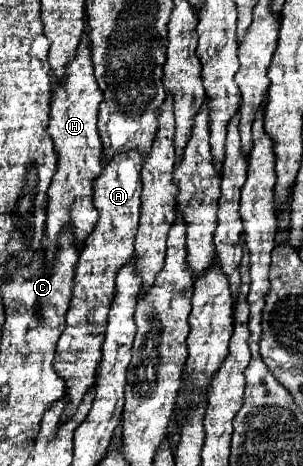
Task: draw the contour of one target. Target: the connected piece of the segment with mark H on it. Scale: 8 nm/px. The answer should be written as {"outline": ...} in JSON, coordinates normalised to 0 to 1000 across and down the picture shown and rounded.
{"outline":[[[290,69],[271,73],[251,120],[218,137],[211,167],[178,172],[165,193],[172,193],[172,206],[165,206],[158,288],[172,292],[178,318],[191,326],[191,361],[158,403],[158,451],[152,451],[158,459],[152,545],[158,554],[172,554],[172,528],[185,528],[191,498],[211,485],[238,481],[251,498],[251,519],[271,528],[271,511],[297,502],[297,494],[310,489],[310,476],[323,472],[323,455],[310,451],[310,438],[304,438],[304,382],[317,382],[323,365],[337,361],[330,356],[337,305],[330,305],[330,288],[317,275],[317,258],[323,258],[323,227],[343,210],[310,167]]]}

